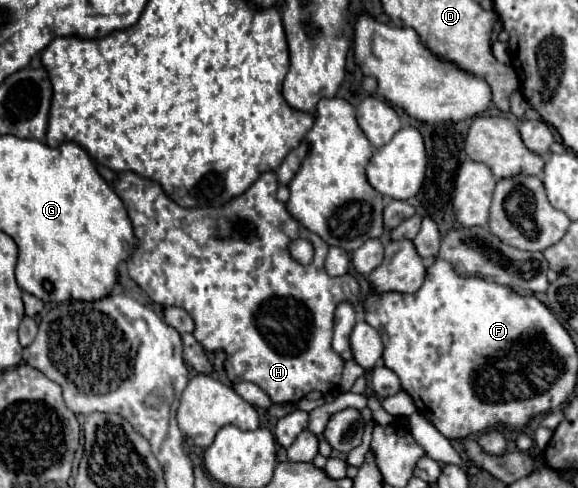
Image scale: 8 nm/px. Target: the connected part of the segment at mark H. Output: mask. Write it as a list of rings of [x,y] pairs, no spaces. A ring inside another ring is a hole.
[[[131,171],[119,173],[113,189],[125,203],[135,235],[139,237],[139,247],[127,263],[131,279],[155,303],[163,307],[183,307],[193,317],[193,335],[205,351],[223,349],[227,353],[225,371],[231,383],[251,381],[259,385],[273,403],[299,403],[309,391],[321,391],[323,395],[337,391],[343,359],[331,347],[333,317],[339,303],[359,301],[359,283],[353,275],[329,277],[325,273],[323,261],[329,245],[287,215],[285,203],[275,199],[277,185],[277,175],[269,171],[229,203],[199,209],[183,209],[171,203],[159,183]],[[293,239],[307,239],[313,245],[315,257],[311,265],[305,267],[289,255],[289,243]]]

